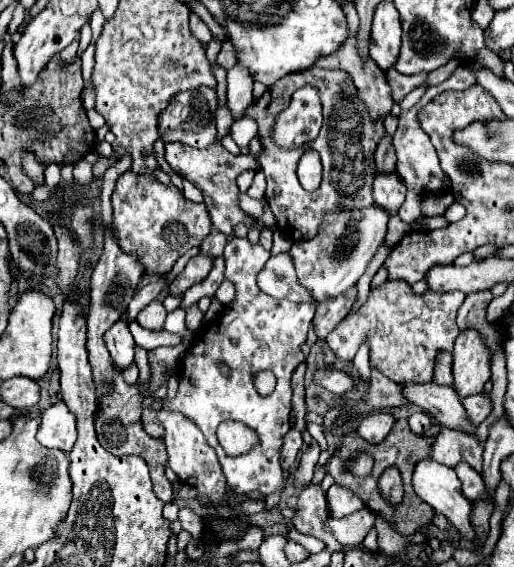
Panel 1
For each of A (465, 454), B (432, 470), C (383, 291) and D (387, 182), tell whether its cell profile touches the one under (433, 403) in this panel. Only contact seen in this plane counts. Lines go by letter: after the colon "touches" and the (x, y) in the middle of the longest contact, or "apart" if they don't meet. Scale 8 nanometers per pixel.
A: touches (457, 429)
B: apart
C: touches (415, 380)
D: apart

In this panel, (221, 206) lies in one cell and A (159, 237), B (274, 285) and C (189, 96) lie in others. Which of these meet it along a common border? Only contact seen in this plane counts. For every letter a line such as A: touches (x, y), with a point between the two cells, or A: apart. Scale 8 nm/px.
A: touches (208, 214)
B: apart
C: touches (191, 145)

